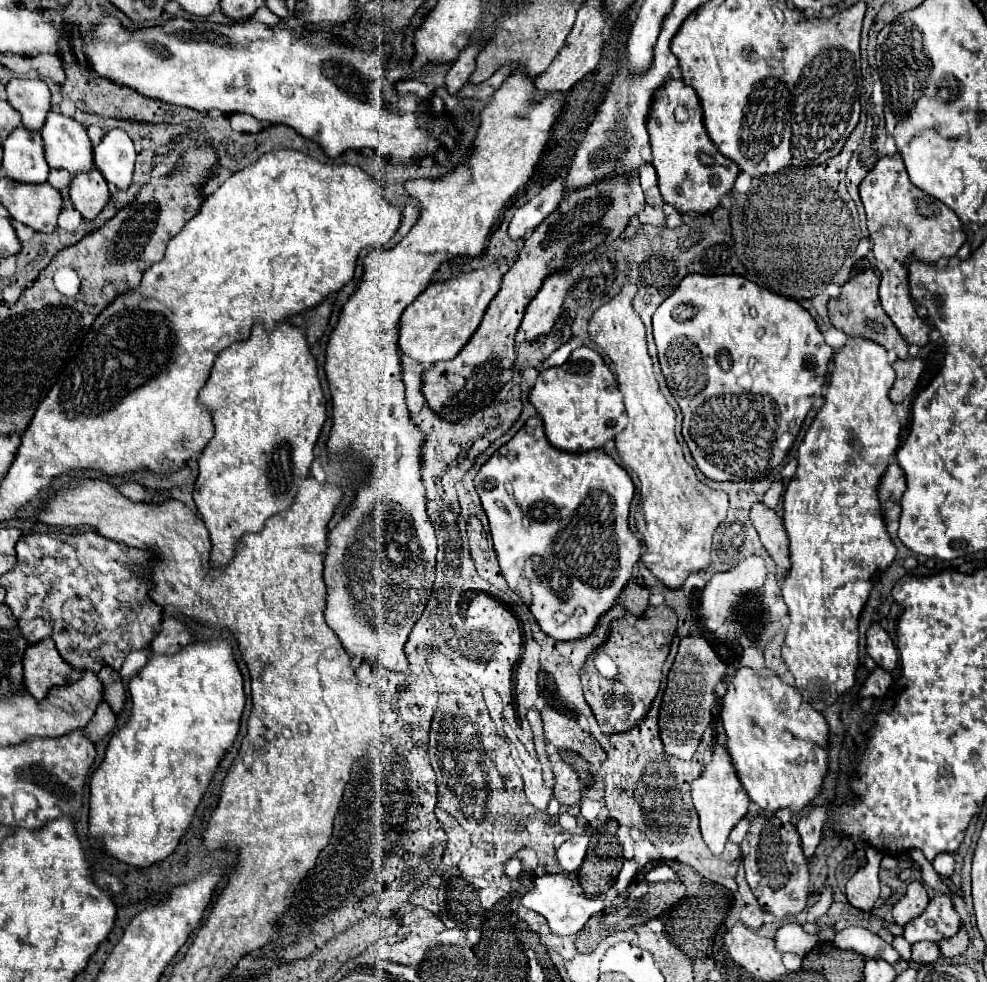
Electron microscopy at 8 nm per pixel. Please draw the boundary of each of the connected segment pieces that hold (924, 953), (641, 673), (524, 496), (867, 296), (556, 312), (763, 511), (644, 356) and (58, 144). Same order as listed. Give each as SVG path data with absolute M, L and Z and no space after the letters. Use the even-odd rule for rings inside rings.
M920 941L912 945L912 961L920 965L928 965L940 959L940 949L936 943L930 941Z
M662 605L656 609L648 609L644 615L636 619L634 625L626 621L626 617L614 621L610 625L608 639L604 641L606 651L612 653L612 659L618 663L618 675L616 679L602 677L596 667L590 667L590 659L584 663L584 671L580 671L582 687L586 701L604 733L618 733L634 727L638 721L642 721L660 689L662 681L662 663L668 655L668 645L676 633L676 613ZM604 695L610 695L612 705L606 705Z
M530 417L524 423L524 427L478 469L478 473L474 477L474 487L478 491L482 509L488 517L488 523L490 523L490 533L494 539L494 549L498 553L502 573L504 573L508 585L512 587L512 591L516 591L520 595L520 599L530 607L530 611L536 617L536 621L540 623L542 631L554 639L560 639L560 641L562 639L578 639L582 635L588 635L596 627L598 617L616 603L626 581L632 577L632 567L640 559L640 541L634 537L634 533L628 527L628 501L632 501L632 497L634 497L634 485L632 485L630 475L602 449L594 449L588 453L566 453L566 451L554 449L544 435L542 419Z
M866 269L864 273L854 275L840 291L840 295L836 299L830 299L828 303L828 317L830 323L844 331L848 337L866 337L872 339L876 343L880 343L884 349L896 353L898 359L908 357L908 343L902 339L902 335L898 333L898 329L894 327L894 323L890 321L890 317L886 315L886 311L880 305L878 299L878 285L880 285L880 273L876 269Z
M556 273L548 277L540 289L540 293L526 307L520 329L526 335L526 341L534 341L540 335L550 333L556 319L562 313L564 299L568 295L568 287L574 281L570 273Z
M754 503L750 509L750 521L756 527L760 541L774 563L782 569L790 569L790 553L788 553L788 537L784 533L782 519L768 509L764 503Z
M624 285L620 295L594 311L588 333L614 363L618 387L624 395L628 425L620 431L620 435L616 435L614 441L624 467L632 469L642 481L634 523L646 553L660 555L660 561L646 563L646 567L666 587L680 589L690 573L710 567L712 535L726 519L728 495L698 481L694 467L684 459L682 447L674 435L676 413L658 389L646 349L646 329L632 307L634 295L636 287Z
M50 111L42 127L42 141L52 169L66 169L70 175L78 175L94 167L90 139L76 119Z

